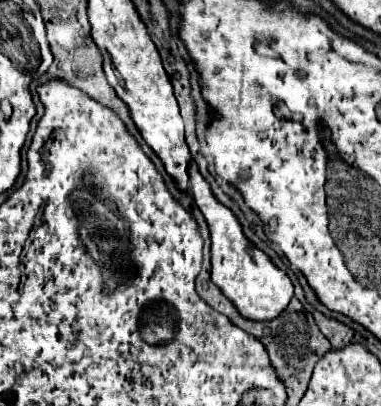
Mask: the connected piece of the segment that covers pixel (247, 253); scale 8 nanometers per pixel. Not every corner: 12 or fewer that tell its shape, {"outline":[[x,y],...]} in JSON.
{"outline":[[195,161],[191,193],[211,231],[211,279],[253,321],[275,319],[291,279],[243,235]]}

